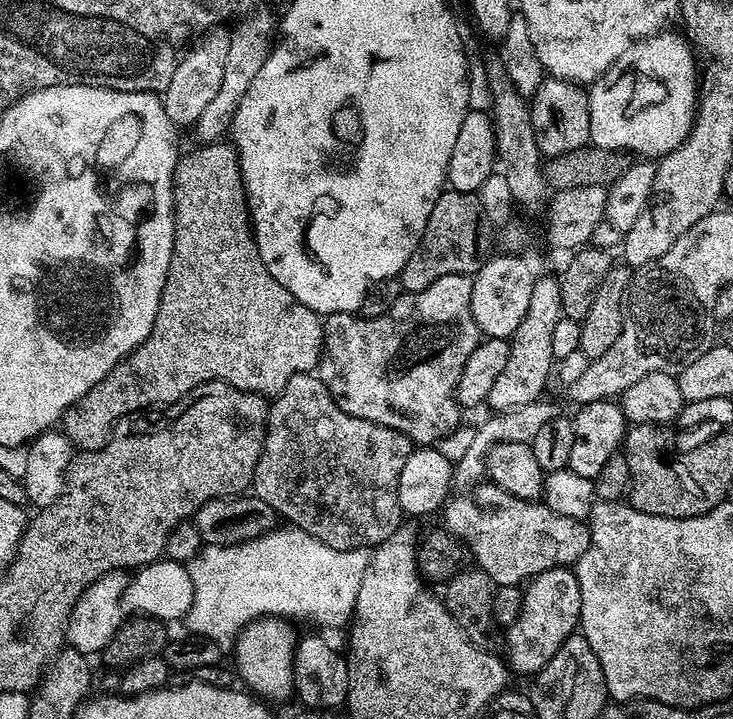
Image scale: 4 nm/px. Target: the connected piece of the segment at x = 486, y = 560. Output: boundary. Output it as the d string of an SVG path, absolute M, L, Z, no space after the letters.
M491 482L456 495L442 508L443 527L467 546L471 559L497 587L521 585L548 569L575 565L589 548L585 521L555 514L542 502L515 498Z

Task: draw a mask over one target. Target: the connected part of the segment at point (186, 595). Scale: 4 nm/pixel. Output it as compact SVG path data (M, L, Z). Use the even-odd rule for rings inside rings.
M161 558L154 564L145 564L135 570L107 572L81 594L68 619L66 640L71 647L85 654L103 653L114 634L133 616L151 616L153 620L184 620L192 599L193 583L187 567L177 560Z

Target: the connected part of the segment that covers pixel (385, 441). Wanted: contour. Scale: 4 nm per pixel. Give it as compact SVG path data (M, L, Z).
M303 372L294 378L290 378L290 382L286 382L286 386L280 391L279 396L271 401L268 410L268 433L264 435L264 449L258 458L256 469L252 475L251 491L258 498L262 498L262 502L266 502L266 506L273 508L277 517L284 519L285 516L288 519L285 521L289 525L301 528L306 534L318 538L318 542L326 542L326 546L334 546L334 550L371 549L375 545L381 544L386 538L390 538L393 534L392 508L394 512L400 506L398 502L398 478L402 474L402 466L406 466L406 458L413 451L414 445L412 441L398 430L346 414L332 401L332 396L326 390L324 383L320 381L319 375L312 372Z

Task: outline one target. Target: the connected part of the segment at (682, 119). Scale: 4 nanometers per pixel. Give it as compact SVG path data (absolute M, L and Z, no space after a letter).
M661 30L647 40L631 44L587 89L590 106L591 143L596 146L611 146L629 154L644 158L647 152L656 152L659 157L673 152L676 145L688 137L692 118L696 115L698 95L698 60L691 44L679 31Z

